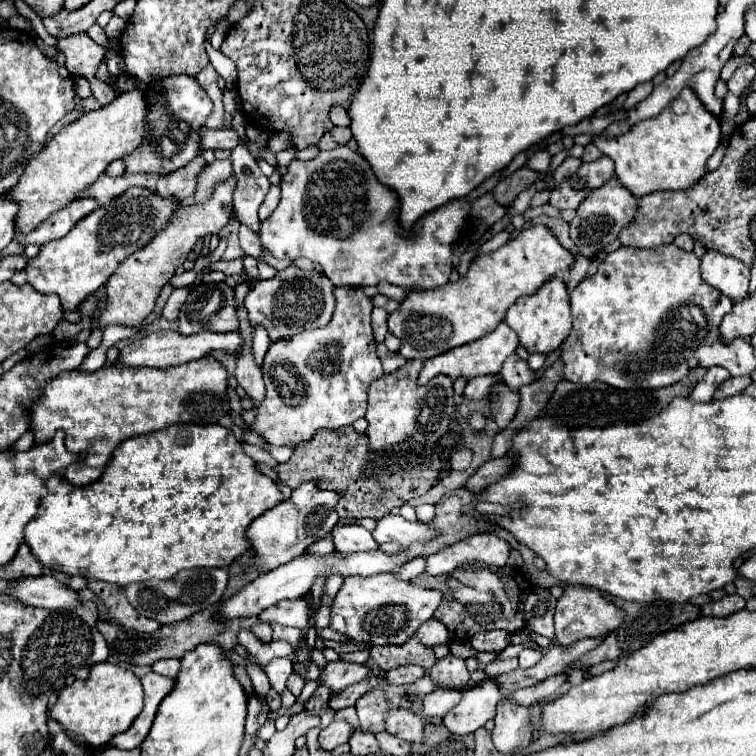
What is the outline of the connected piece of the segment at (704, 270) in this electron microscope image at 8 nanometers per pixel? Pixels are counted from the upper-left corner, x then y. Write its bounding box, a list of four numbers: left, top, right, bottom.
[701,250,749,302]

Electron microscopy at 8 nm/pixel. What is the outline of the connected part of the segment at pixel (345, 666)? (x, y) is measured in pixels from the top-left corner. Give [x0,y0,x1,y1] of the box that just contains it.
[319,662,369,690]

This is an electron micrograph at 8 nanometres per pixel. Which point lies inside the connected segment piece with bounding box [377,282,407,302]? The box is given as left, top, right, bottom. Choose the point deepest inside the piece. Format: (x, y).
(393, 292)

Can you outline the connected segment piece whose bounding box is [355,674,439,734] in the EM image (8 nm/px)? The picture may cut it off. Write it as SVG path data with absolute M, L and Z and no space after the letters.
M425 674L421 680L415 684L405 684L405 686L383 686L373 692L367 692L359 702L357 702L357 716L361 722L363 730L369 730L373 734L385 730L385 718L391 708L405 708L421 716L423 706L421 698L433 690L437 690L439 684Z

